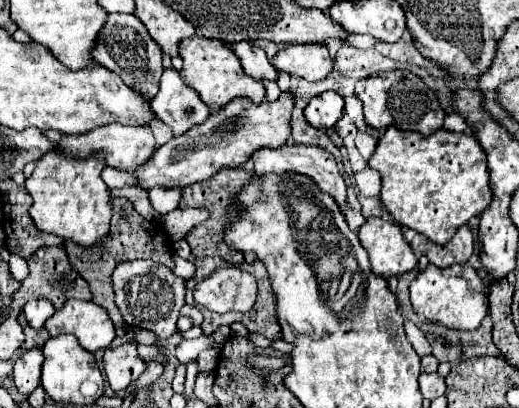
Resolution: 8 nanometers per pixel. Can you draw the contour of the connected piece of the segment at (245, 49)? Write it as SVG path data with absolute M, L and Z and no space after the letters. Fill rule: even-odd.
M238 43L232 47L234 53L240 57L242 67L246 71L246 75L250 75L256 81L268 79L268 81L276 81L278 79L278 71L274 71L272 63L268 61L266 53L260 47L254 47L252 43Z

